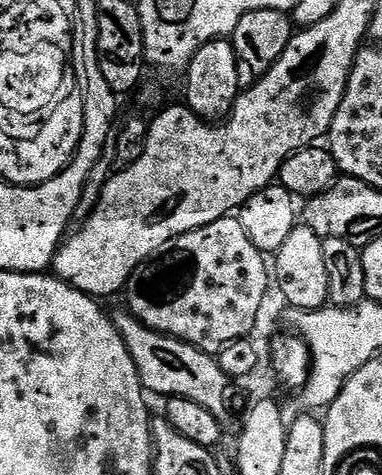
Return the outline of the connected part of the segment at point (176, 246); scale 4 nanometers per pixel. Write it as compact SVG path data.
M234 215L223 216L217 222L209 222L209 226L181 234L162 252L137 266L125 289L126 307L136 320L162 336L172 336L203 352L218 354L225 346L252 335L250 332L259 320L259 311L267 296L267 280L269 284L268 257L249 242L241 222Z

